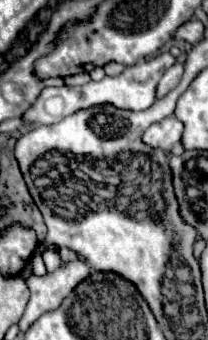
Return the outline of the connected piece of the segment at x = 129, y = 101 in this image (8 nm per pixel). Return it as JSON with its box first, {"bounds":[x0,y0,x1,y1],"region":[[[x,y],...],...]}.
{"bounds":[23,51,175,125],"region":[[[165,51],[149,61],[139,61],[135,65],[127,67],[119,77],[105,77],[101,81],[89,81],[83,87],[65,87],[65,85],[63,87],[47,87],[41,91],[37,101],[23,113],[23,119],[29,123],[33,121],[33,123],[41,123],[41,125],[51,125],[79,109],[103,105],[103,103],[111,103],[117,109],[131,109],[131,111],[147,109],[155,101],[155,87],[161,79],[161,73],[165,73],[171,65],[175,65],[175,57],[169,51]]]}

